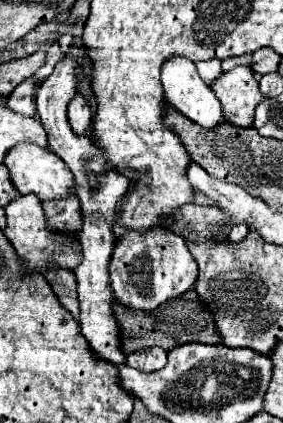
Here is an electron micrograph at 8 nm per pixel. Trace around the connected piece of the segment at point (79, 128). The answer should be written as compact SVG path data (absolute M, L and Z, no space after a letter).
M78 93L68 103L68 121L70 121L72 131L80 133L80 135L84 135L88 131L88 127L90 127L92 109L90 109L88 101Z

